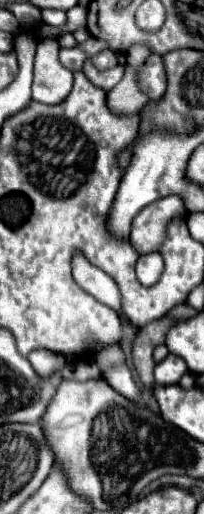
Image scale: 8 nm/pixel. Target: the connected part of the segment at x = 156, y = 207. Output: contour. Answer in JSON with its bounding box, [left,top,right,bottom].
[132,196,186,254]

